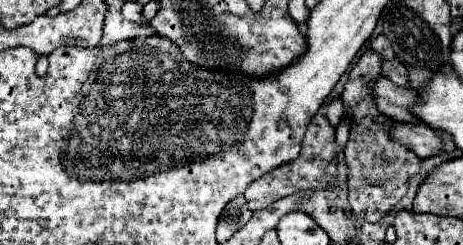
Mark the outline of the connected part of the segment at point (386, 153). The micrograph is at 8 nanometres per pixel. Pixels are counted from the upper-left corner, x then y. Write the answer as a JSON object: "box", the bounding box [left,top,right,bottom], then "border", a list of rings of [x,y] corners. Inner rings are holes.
{"box":[341,50,421,222],"border":[[[367,50],[359,64],[349,74],[349,82],[345,84],[345,92],[341,94],[341,100],[345,104],[345,112],[351,116],[351,136],[345,148],[345,162],[349,168],[349,204],[353,212],[367,220],[367,222],[379,222],[383,216],[387,216],[393,206],[403,198],[407,192],[409,178],[419,170],[421,158],[417,158],[411,150],[407,150],[401,144],[391,142],[389,138],[389,126],[391,120],[387,120],[379,110],[375,110],[375,104],[371,102],[371,90],[369,82],[379,78],[379,66],[381,56],[373,50]]]}

